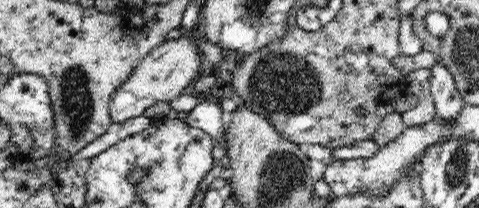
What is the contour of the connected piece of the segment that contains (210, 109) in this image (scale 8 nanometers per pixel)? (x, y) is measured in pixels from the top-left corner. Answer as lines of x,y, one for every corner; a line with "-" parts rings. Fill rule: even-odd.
202,101
196,104
195,108
190,113
187,113
184,120
193,128
205,131
209,136
214,137
214,139
222,137
222,139
218,139
216,147
220,151
225,151
226,155
227,145
224,133
228,126
228,117
222,112
222,108
217,102

